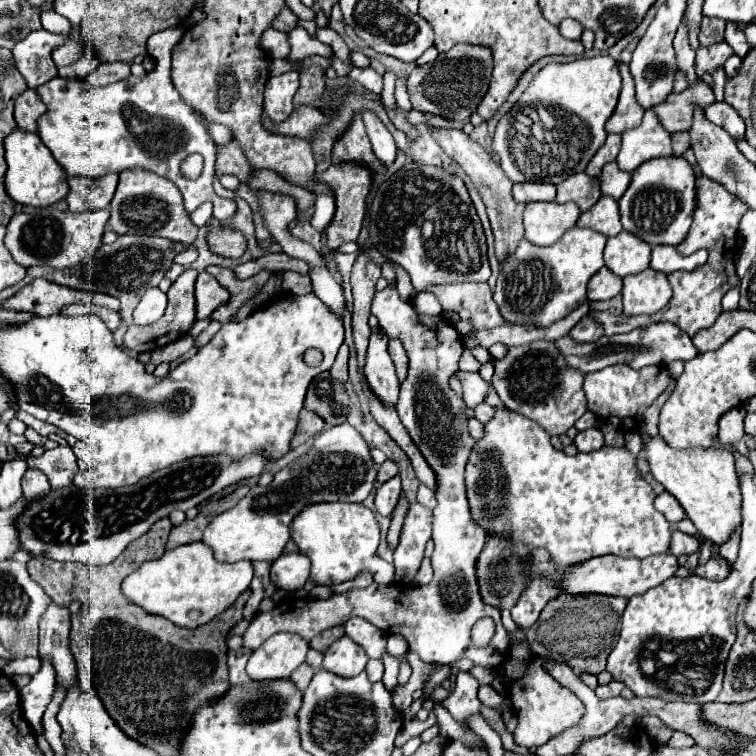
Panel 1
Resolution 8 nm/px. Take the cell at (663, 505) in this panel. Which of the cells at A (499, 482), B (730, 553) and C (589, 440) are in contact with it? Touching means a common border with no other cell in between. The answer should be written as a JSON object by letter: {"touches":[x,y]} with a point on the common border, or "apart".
{"A":{"touches":[661,512]},"B":"apart","C":"apart"}

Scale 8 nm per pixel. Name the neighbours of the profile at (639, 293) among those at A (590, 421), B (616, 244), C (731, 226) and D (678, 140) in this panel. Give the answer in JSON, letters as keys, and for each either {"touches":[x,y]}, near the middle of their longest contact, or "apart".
{"A":"apart","B":{"touches":[636,273]},"C":{"touches":[660,309]},"D":"apart"}

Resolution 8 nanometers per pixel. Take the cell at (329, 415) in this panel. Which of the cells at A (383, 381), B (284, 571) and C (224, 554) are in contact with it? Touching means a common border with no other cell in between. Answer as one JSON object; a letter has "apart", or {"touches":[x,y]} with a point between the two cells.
{"A":"apart","B":"apart","C":{"touches":[336,425]}}

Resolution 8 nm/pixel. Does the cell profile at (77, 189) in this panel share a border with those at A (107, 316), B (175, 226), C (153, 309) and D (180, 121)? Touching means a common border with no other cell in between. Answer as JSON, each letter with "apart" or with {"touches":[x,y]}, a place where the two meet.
{"A":"apart","B":{"touches":[115,191]},"C":"apart","D":{"touches":[93,177]}}

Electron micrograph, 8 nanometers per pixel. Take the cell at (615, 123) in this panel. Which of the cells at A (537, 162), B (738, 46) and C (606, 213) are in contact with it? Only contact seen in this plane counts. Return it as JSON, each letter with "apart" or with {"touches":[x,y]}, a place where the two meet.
{"A":{"touches":[617,98]},"B":"apart","C":"apart"}

